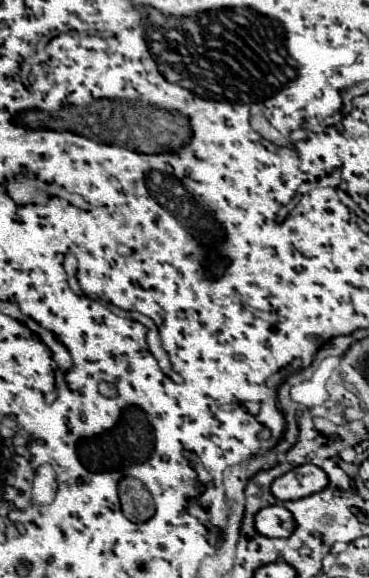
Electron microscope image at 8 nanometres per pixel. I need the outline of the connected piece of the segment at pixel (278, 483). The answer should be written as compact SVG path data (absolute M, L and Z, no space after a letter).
M299 465L285 473L283 477L275 479L271 485L271 493L277 501L289 499L303 499L313 493L323 491L329 485L327 473L317 465Z

